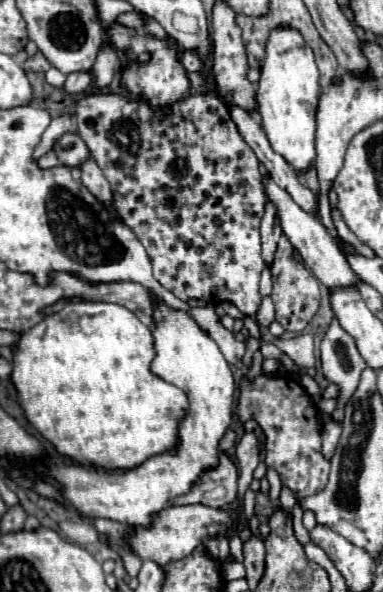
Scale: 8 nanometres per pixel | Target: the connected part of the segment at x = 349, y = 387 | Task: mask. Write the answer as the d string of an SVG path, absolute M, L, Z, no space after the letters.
M333 318L329 330L321 340L321 370L327 382L339 386L337 408L333 410L333 420L343 422L343 408L353 396L359 376L367 366L361 358L355 340L339 326L339 320Z

